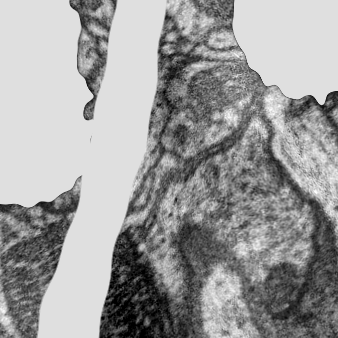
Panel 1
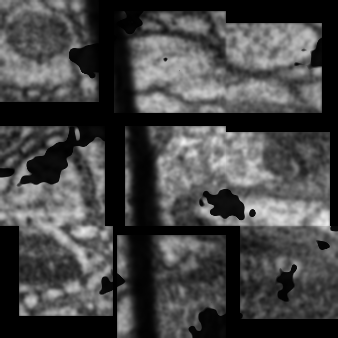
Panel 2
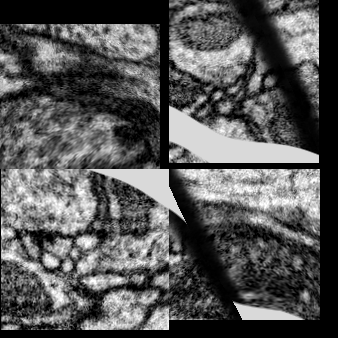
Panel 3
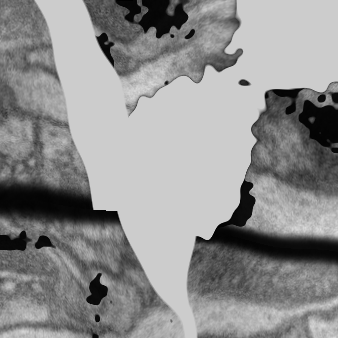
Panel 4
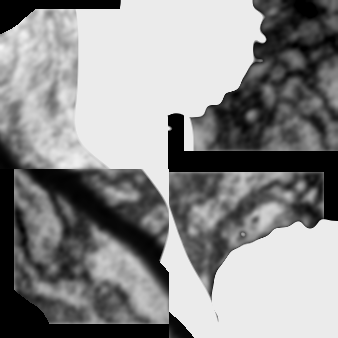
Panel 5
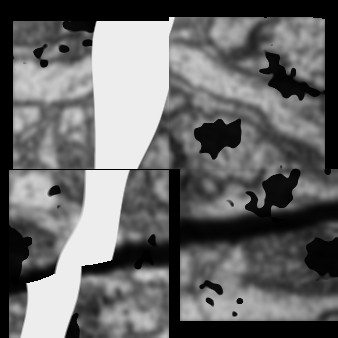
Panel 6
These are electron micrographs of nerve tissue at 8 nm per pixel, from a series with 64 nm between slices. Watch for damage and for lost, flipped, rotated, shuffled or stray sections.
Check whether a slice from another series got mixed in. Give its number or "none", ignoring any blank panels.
none

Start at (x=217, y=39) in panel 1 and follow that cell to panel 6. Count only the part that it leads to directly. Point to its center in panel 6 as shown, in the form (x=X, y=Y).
(x=69, y=117)

